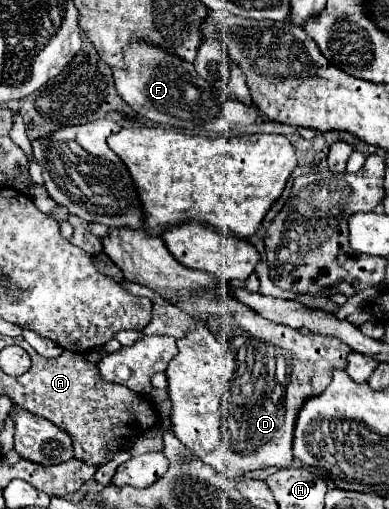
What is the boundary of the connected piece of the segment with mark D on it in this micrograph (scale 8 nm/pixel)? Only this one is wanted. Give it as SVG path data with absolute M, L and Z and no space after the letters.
M110 229L110 233L102 237L102 247L104 253L122 269L128 281L146 285L166 297L172 297L178 291L190 291L190 297L182 299L178 307L194 317L196 329L178 341L178 355L166 369L168 393L170 401L174 403L170 419L174 423L174 435L182 441L182 445L228 479L236 479L248 471L272 465L280 469L288 467L294 459L292 433L302 403L328 387L332 371L346 367L346 357L352 349L336 337L324 337L318 333L302 335L298 329L270 323L234 299L218 299L214 287L220 283L220 279L204 271L190 271L188 267L180 265L170 255L164 241L150 235L146 229Z

